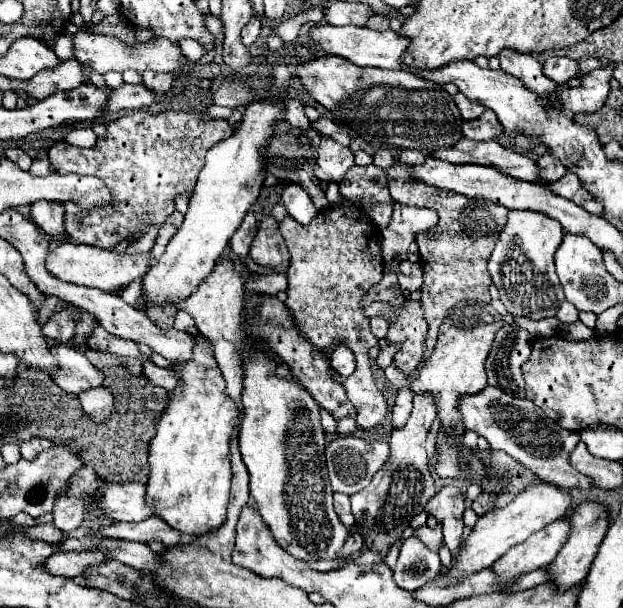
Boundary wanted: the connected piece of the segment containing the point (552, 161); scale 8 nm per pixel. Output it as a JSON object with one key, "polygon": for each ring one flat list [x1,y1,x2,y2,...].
{"polygon":[[551,153,541,155,539,161,537,161,537,165,539,165,541,177,543,177,547,183,553,183,553,181,561,179,561,177,569,171,569,169,567,169,555,155,551,155]]}

